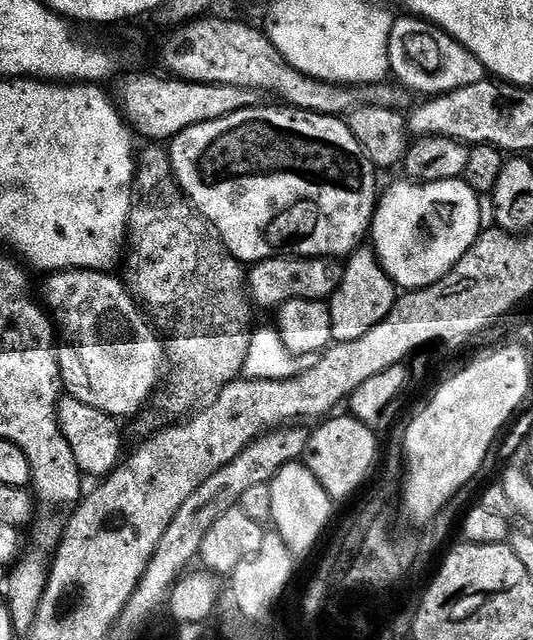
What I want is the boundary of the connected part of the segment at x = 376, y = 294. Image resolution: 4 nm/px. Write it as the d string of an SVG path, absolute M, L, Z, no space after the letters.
M360 247L346 258L343 278L338 278L329 298L331 305L331 341L335 343L351 343L353 339L361 339L365 331L369 331L377 323L389 315L389 311L397 300L396 288L390 278L383 272L378 258L367 248Z

